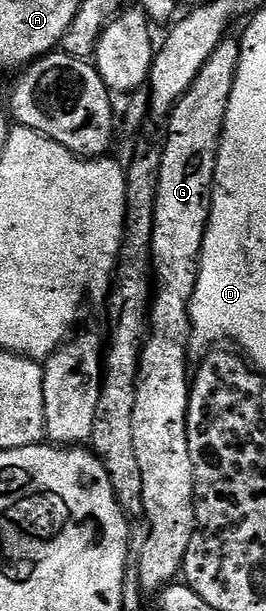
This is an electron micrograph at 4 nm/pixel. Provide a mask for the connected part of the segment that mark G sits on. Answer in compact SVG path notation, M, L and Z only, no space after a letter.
M227 38L212 50L204 70L196 74L189 90L176 102L166 124L166 140L162 144L160 182L156 186L154 229L150 243L152 261L152 299L148 313L148 335L142 345L142 360L138 364L136 410L132 410L132 443L136 446L136 462L140 464L142 479L142 516L150 533L142 544L142 553L136 556L140 582L147 593L157 593L181 573L184 554L195 530L194 479L192 462L188 458L186 419L190 401L191 369L186 369L186 343L190 340L192 301L198 285L198 265L202 263L204 234L210 221L210 204L214 201L214 175L218 165L218 151L222 141L222 127L232 98L232 86L242 57L242 46L237 39Z

